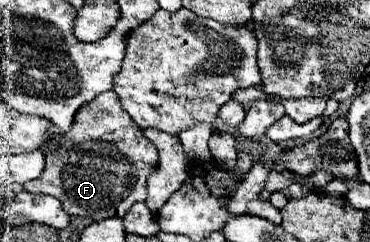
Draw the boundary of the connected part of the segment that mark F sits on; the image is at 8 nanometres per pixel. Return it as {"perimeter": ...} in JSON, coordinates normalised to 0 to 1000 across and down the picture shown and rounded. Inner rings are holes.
{"perimeter":[[[297,372],[211,455],[195,512],[195,545],[184,554],[184,595],[168,595],[162,620],[151,620],[151,636],[124,645],[119,711],[108,719],[108,736],[70,752],[65,785],[92,802],[135,802],[157,818],[173,868],[200,893],[238,893],[249,909],[330,901],[357,860],[357,843],[389,835],[400,719],[422,702],[422,669],[427,669],[422,603],[411,603],[411,587],[389,570],[384,529],[368,521],[357,488],[346,488],[346,463],[330,455],[319,388]]]}

